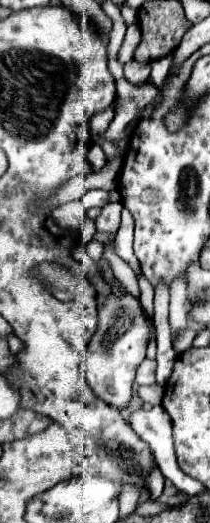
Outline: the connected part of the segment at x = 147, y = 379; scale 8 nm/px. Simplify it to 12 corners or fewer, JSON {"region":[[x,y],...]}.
{"region":[[145,359],[137,369],[137,385],[153,385],[155,361]]}

